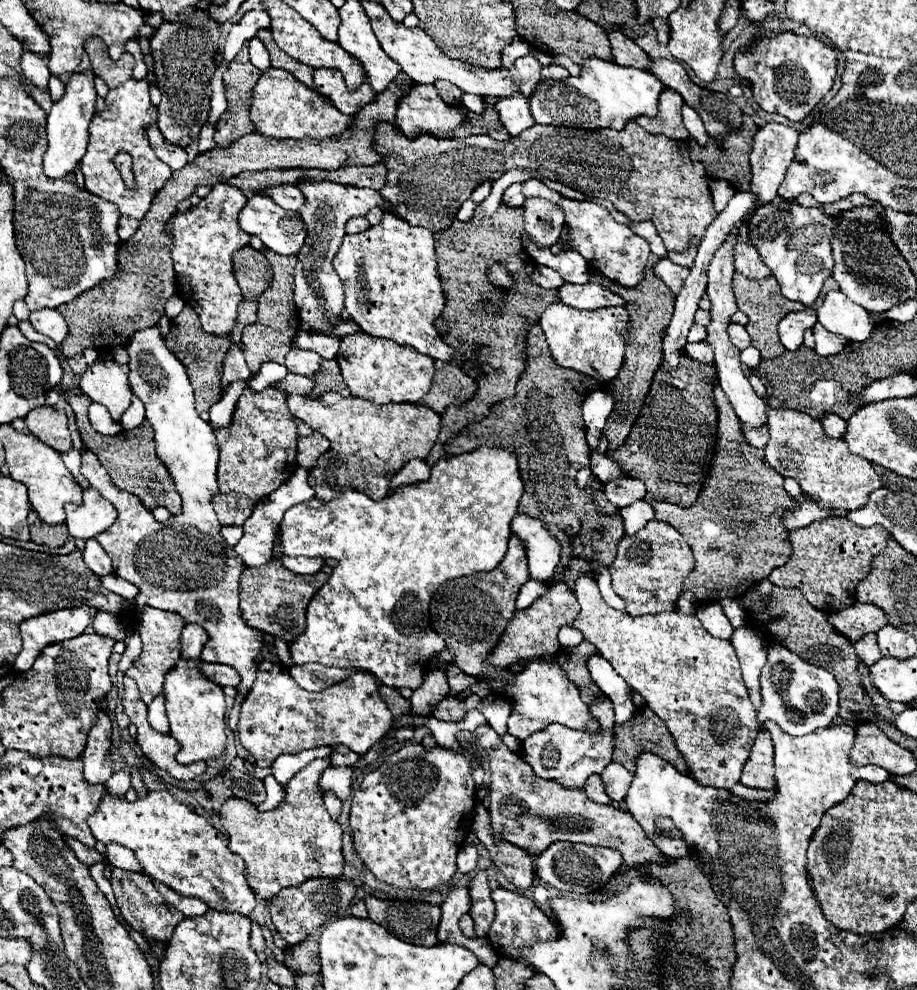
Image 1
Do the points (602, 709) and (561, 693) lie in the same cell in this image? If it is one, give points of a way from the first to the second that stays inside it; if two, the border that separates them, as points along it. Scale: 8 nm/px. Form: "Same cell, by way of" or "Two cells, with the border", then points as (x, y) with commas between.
Two cells, with the border (544, 729), (553, 724), (562, 724), (570, 727), (570, 729), (587, 731), (589, 734), (597, 733), (599, 725), (594, 717), (592, 717), (589, 704)

